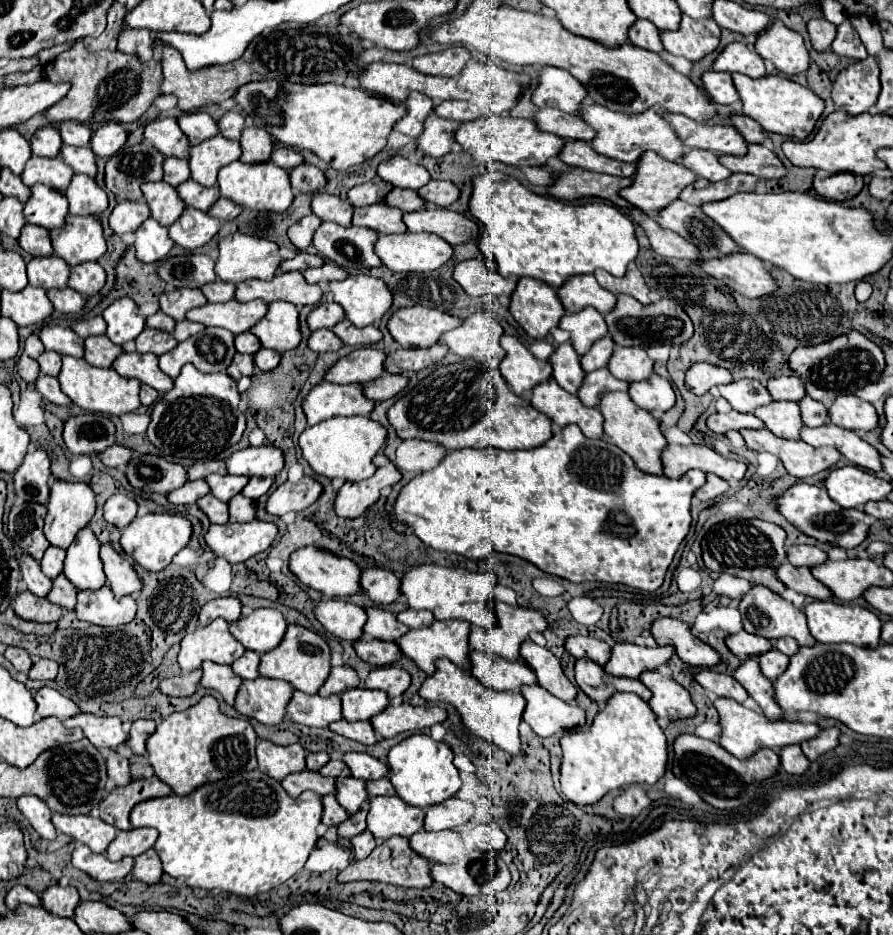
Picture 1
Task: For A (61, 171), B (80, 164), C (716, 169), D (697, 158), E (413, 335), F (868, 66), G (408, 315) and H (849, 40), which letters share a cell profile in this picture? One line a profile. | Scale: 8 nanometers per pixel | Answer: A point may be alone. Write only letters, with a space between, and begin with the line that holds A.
A
B
C D
E G
F
H

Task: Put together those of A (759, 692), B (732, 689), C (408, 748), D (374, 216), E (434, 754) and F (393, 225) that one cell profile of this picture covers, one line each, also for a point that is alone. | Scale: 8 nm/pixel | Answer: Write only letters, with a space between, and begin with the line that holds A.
A
B
C E
D F

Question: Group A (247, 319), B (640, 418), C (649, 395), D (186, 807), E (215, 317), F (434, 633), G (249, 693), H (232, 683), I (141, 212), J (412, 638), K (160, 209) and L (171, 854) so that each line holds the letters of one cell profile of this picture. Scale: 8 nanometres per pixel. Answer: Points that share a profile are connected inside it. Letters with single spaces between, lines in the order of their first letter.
A E
B
C
D L
F J
G
H
I
K

